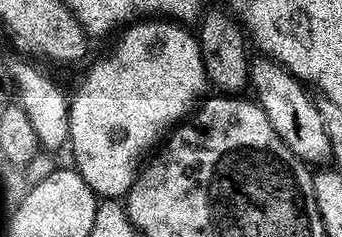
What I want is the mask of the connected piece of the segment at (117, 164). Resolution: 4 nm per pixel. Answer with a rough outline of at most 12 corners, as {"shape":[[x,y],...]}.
{"shape":[[184,23],[122,27],[69,101],[75,170],[124,197],[202,99]]}

